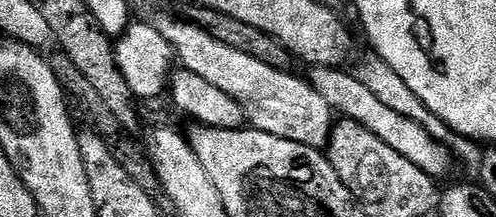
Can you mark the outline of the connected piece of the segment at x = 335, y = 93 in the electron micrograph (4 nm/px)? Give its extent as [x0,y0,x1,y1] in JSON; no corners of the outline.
[309,65,453,179]

